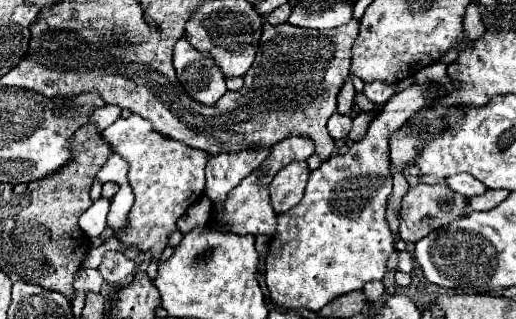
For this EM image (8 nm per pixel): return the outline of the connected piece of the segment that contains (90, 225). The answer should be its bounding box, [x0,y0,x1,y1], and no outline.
[78,199,110,237]

